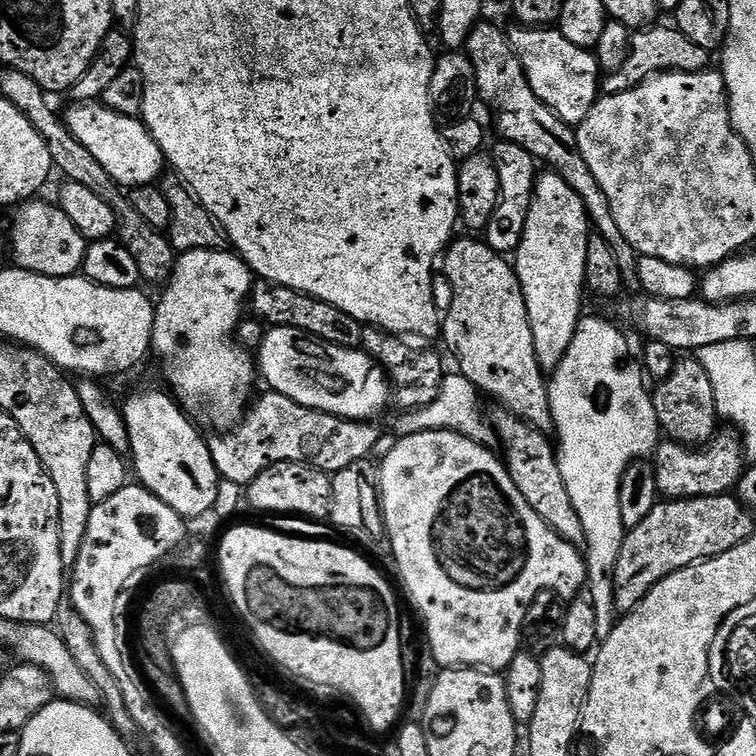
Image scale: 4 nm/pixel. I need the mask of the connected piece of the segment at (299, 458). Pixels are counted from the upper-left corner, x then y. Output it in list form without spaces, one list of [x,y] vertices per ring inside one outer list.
[[[271,390],[265,393],[265,396],[257,395],[251,401],[243,420],[235,428],[221,431],[216,437],[211,437],[207,441],[221,481],[229,480],[232,484],[247,486],[250,482],[254,482],[254,478],[258,478],[258,474],[262,474],[262,470],[278,462],[302,462],[331,474],[338,470],[346,470],[346,466],[354,466],[354,462],[359,460],[369,459],[373,455],[371,452],[380,444],[380,428],[376,422],[347,420],[341,416],[307,408]]]

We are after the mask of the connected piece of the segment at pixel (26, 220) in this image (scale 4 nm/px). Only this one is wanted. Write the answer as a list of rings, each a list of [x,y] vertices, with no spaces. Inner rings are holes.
[[[33,198],[17,207],[12,216],[12,256],[15,267],[43,276],[74,276],[83,269],[88,249],[84,235],[55,203]]]

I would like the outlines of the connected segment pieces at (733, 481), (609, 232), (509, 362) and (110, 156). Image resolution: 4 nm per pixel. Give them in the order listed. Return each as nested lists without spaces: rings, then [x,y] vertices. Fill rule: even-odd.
[[[717,431],[703,446],[664,442],[654,453],[658,490],[669,500],[689,500],[699,496],[723,496],[739,485],[744,474],[746,457],[741,437],[735,431]]]
[[[477,23],[463,45],[463,51],[470,58],[476,75],[476,91],[479,99],[484,100],[496,111],[496,128],[503,139],[525,148],[541,165],[556,172],[562,182],[570,185],[570,190],[582,198],[588,211],[591,227],[606,242],[610,242],[610,250],[614,250],[614,258],[618,258],[618,266],[622,269],[624,287],[630,293],[641,291],[639,270],[637,268],[638,254],[626,238],[622,238],[622,230],[618,230],[618,222],[614,222],[614,214],[610,214],[610,202],[606,194],[602,194],[602,186],[590,174],[590,166],[586,166],[586,158],[582,158],[582,150],[578,150],[576,128],[562,122],[547,108],[530,90],[530,82],[514,54],[508,41],[508,33],[496,24]]]
[[[453,239],[442,256],[442,272],[452,287],[452,301],[448,312],[442,316],[442,341],[456,359],[459,375],[464,376],[485,397],[493,396],[512,415],[524,420],[532,428],[545,434],[553,431],[552,411],[548,401],[546,374],[538,366],[538,354],[534,354],[534,334],[530,334],[530,318],[526,314],[526,302],[522,286],[516,277],[515,267],[508,264],[503,255],[495,252],[483,239]]]
[[[76,102],[66,112],[68,129],[98,158],[99,164],[114,178],[114,182],[125,190],[155,185],[165,175],[166,161],[158,142],[149,134],[143,119],[123,116],[105,108],[100,102]],[[165,168],[165,169],[164,169]]]

